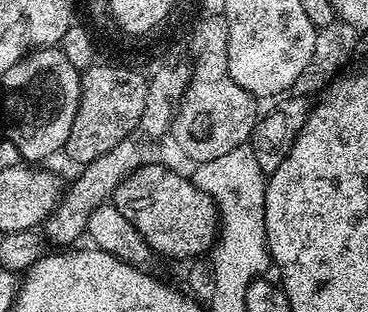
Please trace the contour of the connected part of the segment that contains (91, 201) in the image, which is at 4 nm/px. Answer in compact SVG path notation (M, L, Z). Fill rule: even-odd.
M130 138L119 142L119 146L115 146L107 154L99 154L99 158L95 158L95 162L86 164L80 169L81 177L70 188L68 185L67 191L64 193L57 209L45 219L43 235L50 245L61 250L76 245L73 243L80 236L84 237L86 235L87 222L91 218L93 211L99 206L110 203L119 182L126 180L135 170L139 170L147 163L150 159L149 148L143 141L137 139Z

